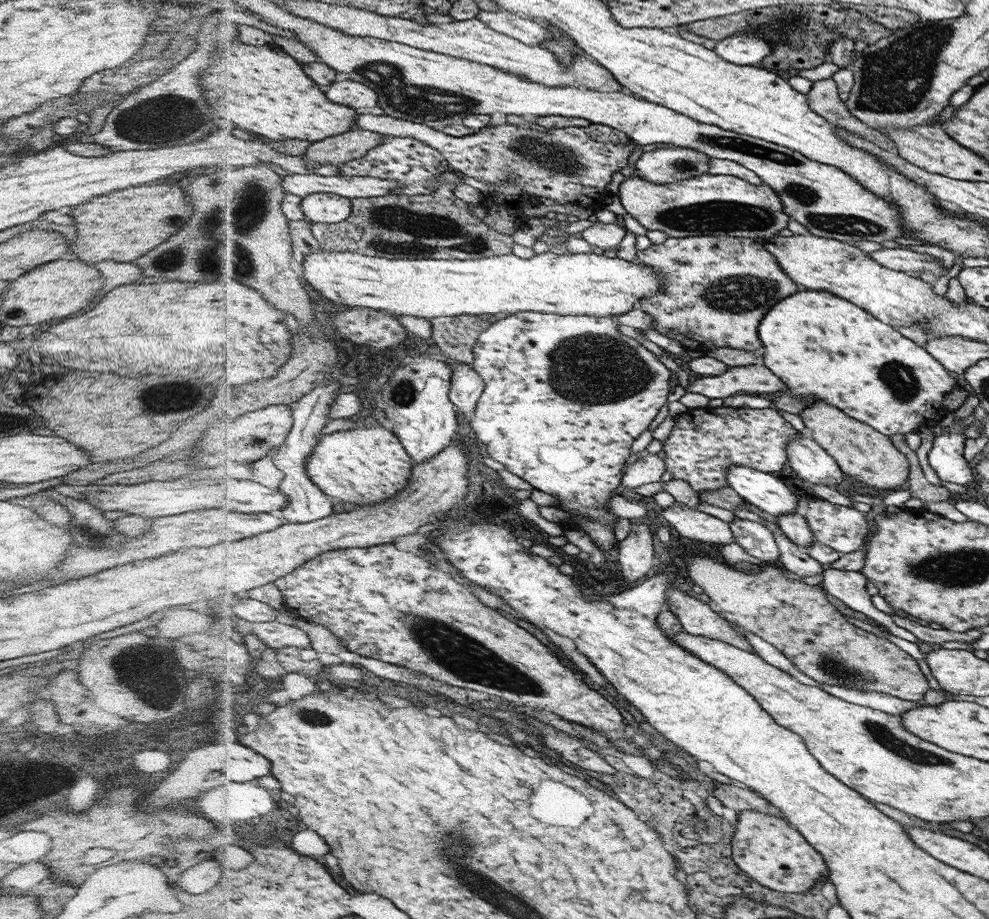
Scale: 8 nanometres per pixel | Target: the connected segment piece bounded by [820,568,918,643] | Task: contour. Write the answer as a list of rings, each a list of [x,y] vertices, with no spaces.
[[[830,568],[823,570],[821,586],[832,596],[842,600],[846,606],[856,612],[862,612],[866,616],[887,626],[889,632],[898,638],[904,638],[908,642],[916,643],[918,638],[908,629],[896,626],[892,617],[877,609],[872,602],[872,597],[866,589],[866,576],[858,571],[846,571]]]

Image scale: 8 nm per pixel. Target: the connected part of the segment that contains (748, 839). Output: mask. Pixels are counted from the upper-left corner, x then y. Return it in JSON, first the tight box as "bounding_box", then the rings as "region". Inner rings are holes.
{"bounding_box":[733,810,829,893],"region":[[[756,810],[738,811],[738,830],[733,840],[734,860],[758,884],[784,893],[806,893],[829,872],[824,857],[784,818]]]}

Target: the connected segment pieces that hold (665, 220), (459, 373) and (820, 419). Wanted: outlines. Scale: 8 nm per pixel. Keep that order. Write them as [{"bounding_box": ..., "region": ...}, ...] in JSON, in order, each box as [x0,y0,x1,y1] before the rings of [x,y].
[{"bounding_box":[617,173,790,240],"region":[[[704,173],[687,180],[676,180],[671,184],[655,184],[640,175],[631,175],[620,184],[617,195],[626,212],[642,224],[646,230],[661,230],[668,237],[684,238],[688,236],[736,236],[767,240],[778,235],[780,230],[788,226],[790,216],[782,208],[781,197],[764,182],[761,186],[753,186],[748,181],[736,176]]]},{"bounding_box":[451,360,485,418],"region":[[[456,360],[453,376],[451,400],[459,407],[460,413],[472,418],[476,404],[485,390],[485,383],[471,363]]]},{"bounding_box":[800,404,909,490],"region":[[[812,404],[800,414],[809,436],[837,460],[842,472],[874,488],[894,490],[909,480],[909,458],[893,445],[891,437],[878,432],[865,422],[855,420],[840,409],[828,404]]]}]

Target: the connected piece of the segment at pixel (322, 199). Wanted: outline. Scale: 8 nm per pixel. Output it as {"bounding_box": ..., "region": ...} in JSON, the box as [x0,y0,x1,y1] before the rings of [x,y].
{"bounding_box":[303,193,354,224],"region":[[[316,193],[304,198],[303,207],[313,223],[338,224],[352,216],[354,201],[339,194]]]}

